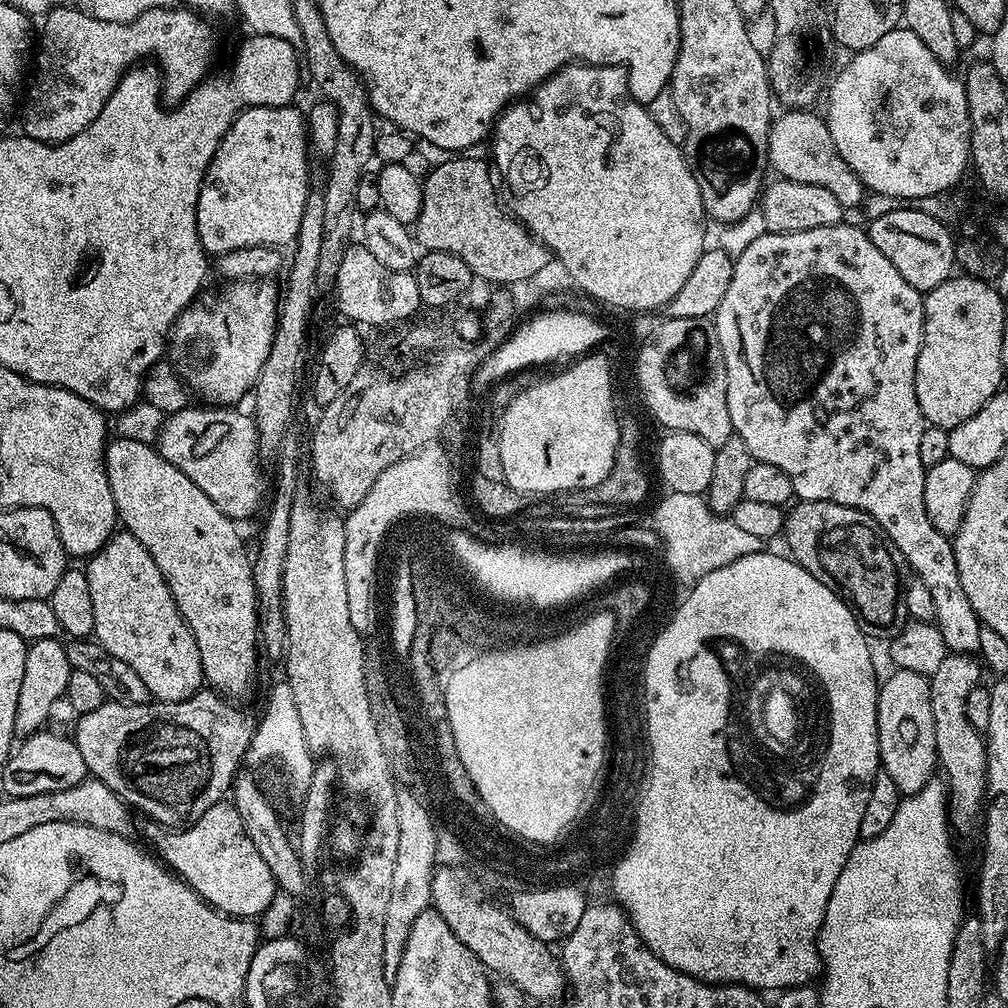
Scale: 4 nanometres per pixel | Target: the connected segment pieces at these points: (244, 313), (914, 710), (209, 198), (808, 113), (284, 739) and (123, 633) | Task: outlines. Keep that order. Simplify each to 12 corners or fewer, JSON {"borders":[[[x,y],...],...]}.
{"borders":[[[275,279],[193,303],[167,359],[193,397],[236,406],[274,342]],[[927,675],[876,693],[882,771],[904,796],[938,768]],[[245,108],[198,198],[209,257],[291,245],[306,116]],[[812,110],[768,131],[777,177],[830,190],[845,210],[866,197]],[[269,690],[248,747],[256,764],[277,760],[296,798],[306,794],[314,756],[294,690]],[[120,530],[87,564],[95,641],[182,702],[198,642],[146,546]]]}

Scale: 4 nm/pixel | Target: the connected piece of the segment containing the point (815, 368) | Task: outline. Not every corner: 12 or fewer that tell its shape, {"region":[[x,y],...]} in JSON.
{"region":[[849,222],[765,231],[714,323],[797,501],[864,512],[979,653],[926,514],[924,296]]}

